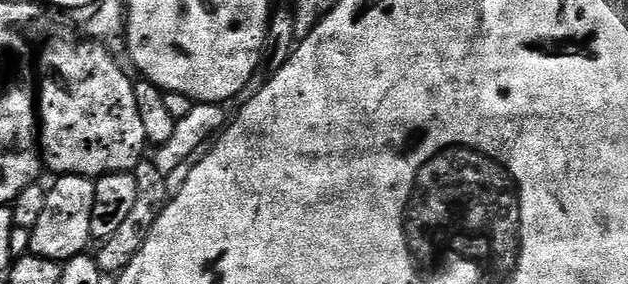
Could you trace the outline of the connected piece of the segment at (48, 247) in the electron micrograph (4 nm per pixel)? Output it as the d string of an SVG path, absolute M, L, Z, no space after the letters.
M64 173L56 176L54 180L55 182L47 189L45 211L41 211L41 219L37 219L37 223L29 231L30 252L62 263L73 259L79 253L87 253L89 249L87 244L92 244L89 219L93 219L95 183L92 178L82 177L76 173Z

